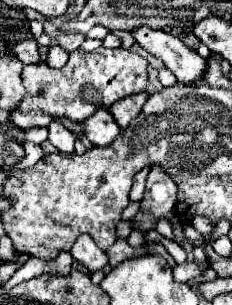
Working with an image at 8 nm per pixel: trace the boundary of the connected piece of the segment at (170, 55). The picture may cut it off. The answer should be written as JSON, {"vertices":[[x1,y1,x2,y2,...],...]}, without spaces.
{"vertices":[[138,27,134,37,136,37,136,43,144,51,158,57,184,85,196,83,196,79,200,79,200,75,204,75,204,71,208,67,204,57,200,57,194,49,186,47,178,37,174,37,166,31]]}

